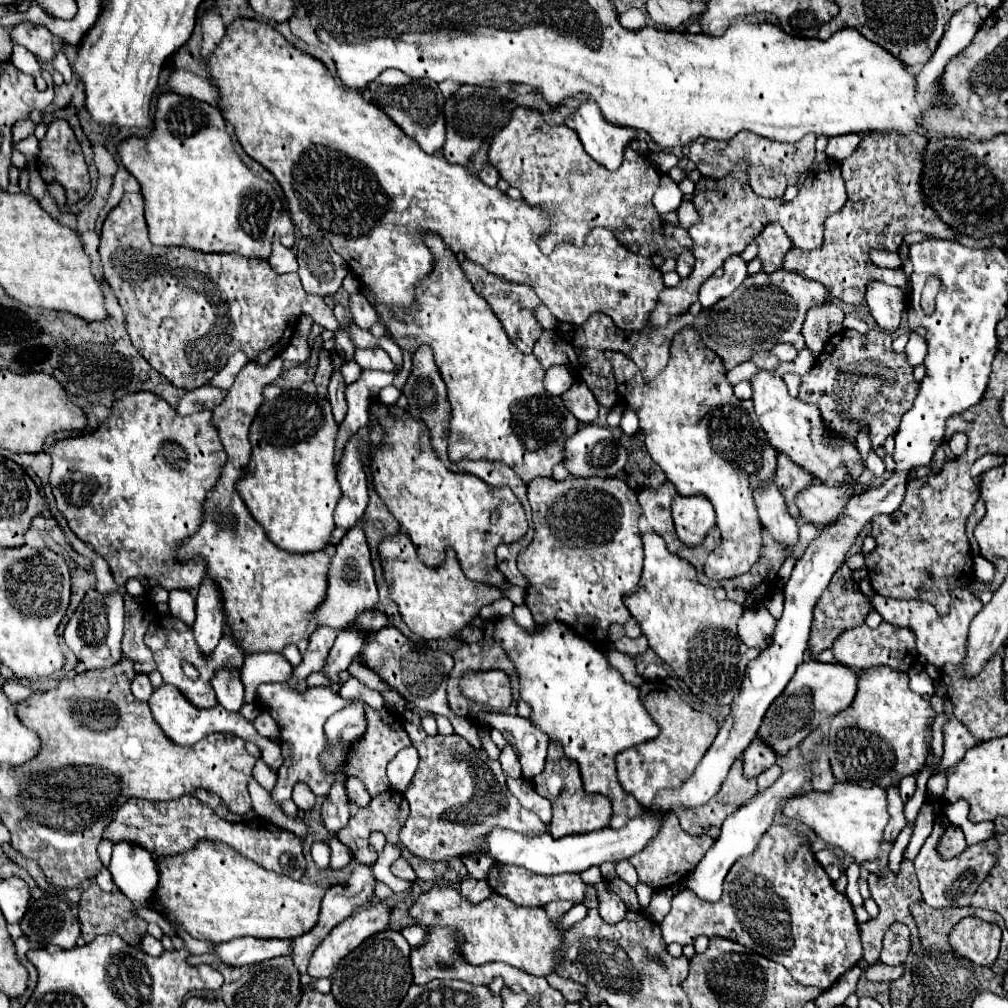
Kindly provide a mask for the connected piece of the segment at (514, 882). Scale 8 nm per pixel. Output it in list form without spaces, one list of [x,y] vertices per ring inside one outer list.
[[[495,864],[489,872],[489,884],[495,892],[507,896],[509,900],[513,900],[515,904],[521,904],[521,906],[529,906],[529,908],[535,908],[535,906],[545,906],[553,900],[571,900],[575,904],[581,904],[583,902],[583,896],[585,896],[585,882],[581,880],[581,876],[577,874],[563,874],[563,876],[539,876],[535,872],[527,872],[525,868],[519,868],[515,864],[507,864],[507,866],[501,866],[501,864]]]

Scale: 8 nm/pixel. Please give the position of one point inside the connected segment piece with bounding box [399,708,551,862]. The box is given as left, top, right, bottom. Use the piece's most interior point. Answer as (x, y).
(458, 794)

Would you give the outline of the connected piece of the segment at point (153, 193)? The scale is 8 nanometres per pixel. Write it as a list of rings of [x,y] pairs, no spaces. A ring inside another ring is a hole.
[[[165,92],[155,104],[153,132],[145,138],[129,136],[117,146],[117,152],[121,164],[141,186],[149,238],[155,246],[187,246],[201,252],[237,252],[247,258],[269,258],[273,240],[293,248],[295,226],[289,212],[283,208],[273,186],[251,174],[235,154],[219,108],[175,92]]]

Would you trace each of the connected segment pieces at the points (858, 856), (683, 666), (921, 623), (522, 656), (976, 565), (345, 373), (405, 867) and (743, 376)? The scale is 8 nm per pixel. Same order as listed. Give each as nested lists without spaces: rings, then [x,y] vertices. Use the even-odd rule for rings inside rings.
[[[835,782],[829,792],[805,792],[793,796],[783,808],[783,816],[797,820],[809,826],[819,838],[827,844],[839,846],[843,852],[849,852],[857,862],[875,860],[881,850],[883,828],[887,826],[887,792],[879,786],[863,788],[857,784]]]
[[[647,532],[641,542],[645,552],[643,572],[637,590],[623,598],[627,610],[647,636],[653,652],[673,668],[697,698],[707,704],[731,704],[749,660],[759,656],[759,650],[739,640],[737,620],[743,614],[741,606],[731,600],[715,600],[713,588],[699,584],[695,568],[671,554],[659,534]]]
[[[955,588],[951,592],[951,612],[947,616],[937,616],[935,608],[927,602],[919,600],[891,600],[875,594],[871,598],[871,606],[881,614],[881,618],[893,626],[905,626],[915,632],[917,636],[917,650],[921,656],[927,658],[929,664],[935,668],[943,668],[945,664],[959,664],[965,658],[965,642],[967,642],[967,630],[973,616],[983,608],[979,598],[969,588]]]
[[[505,616],[495,622],[495,640],[515,666],[521,700],[533,708],[531,722],[551,740],[563,744],[565,756],[579,764],[587,792],[597,792],[611,800],[613,816],[609,826],[625,826],[629,818],[643,812],[643,806],[619,784],[615,754],[623,748],[653,740],[659,734],[659,726],[647,716],[639,700],[639,690],[627,684],[623,676],[607,664],[607,658],[597,646],[561,622],[549,622],[535,632],[525,632],[511,616]]]
[[[981,555],[973,557],[973,574],[975,578],[984,584],[989,584],[993,579],[995,567],[991,562],[985,560]]]
[[[349,360],[341,366],[341,376],[345,380],[345,384],[351,384],[351,382],[357,382],[359,376],[361,376],[361,366],[355,362],[355,360]]]
[[[399,858],[399,860],[393,862],[391,872],[393,872],[397,878],[403,878],[403,880],[411,880],[411,882],[417,880],[417,876],[415,876],[411,864],[407,864],[407,860],[403,860],[403,858]]]
[[[743,362],[743,364],[739,364],[739,366],[735,366],[735,368],[731,368],[727,372],[727,380],[731,384],[739,384],[743,380],[749,380],[755,372],[759,372],[759,368],[757,368],[755,362]]]

